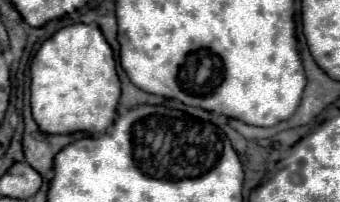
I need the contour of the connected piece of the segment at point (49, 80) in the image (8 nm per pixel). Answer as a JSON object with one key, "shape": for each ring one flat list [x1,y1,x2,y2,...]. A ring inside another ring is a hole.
{"shape":[[76,23,56,31,38,49,30,73,32,115,40,131,52,135,74,131,98,135,114,123,120,99,120,79,116,73,114,51,96,23]]}

